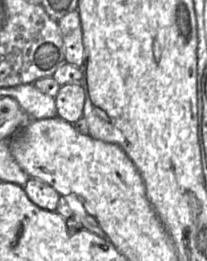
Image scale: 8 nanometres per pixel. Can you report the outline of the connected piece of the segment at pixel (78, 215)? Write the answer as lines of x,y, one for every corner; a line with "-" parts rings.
76,194
60,195
56,212
60,214
66,222
72,226
88,230
102,238
106,238
106,234
98,224
97,218
93,210

